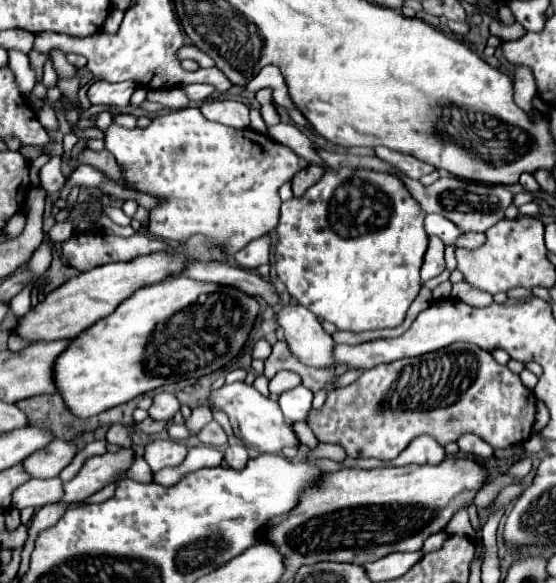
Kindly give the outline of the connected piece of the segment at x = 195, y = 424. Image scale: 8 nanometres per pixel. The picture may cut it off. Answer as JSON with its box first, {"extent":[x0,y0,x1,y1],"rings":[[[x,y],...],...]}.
{"extent":[185,406,213,434],"rings":[[[197,406],[193,408],[193,414],[185,420],[185,426],[191,428],[191,434],[197,434],[203,426],[207,426],[213,420],[213,414],[207,406]]]}

